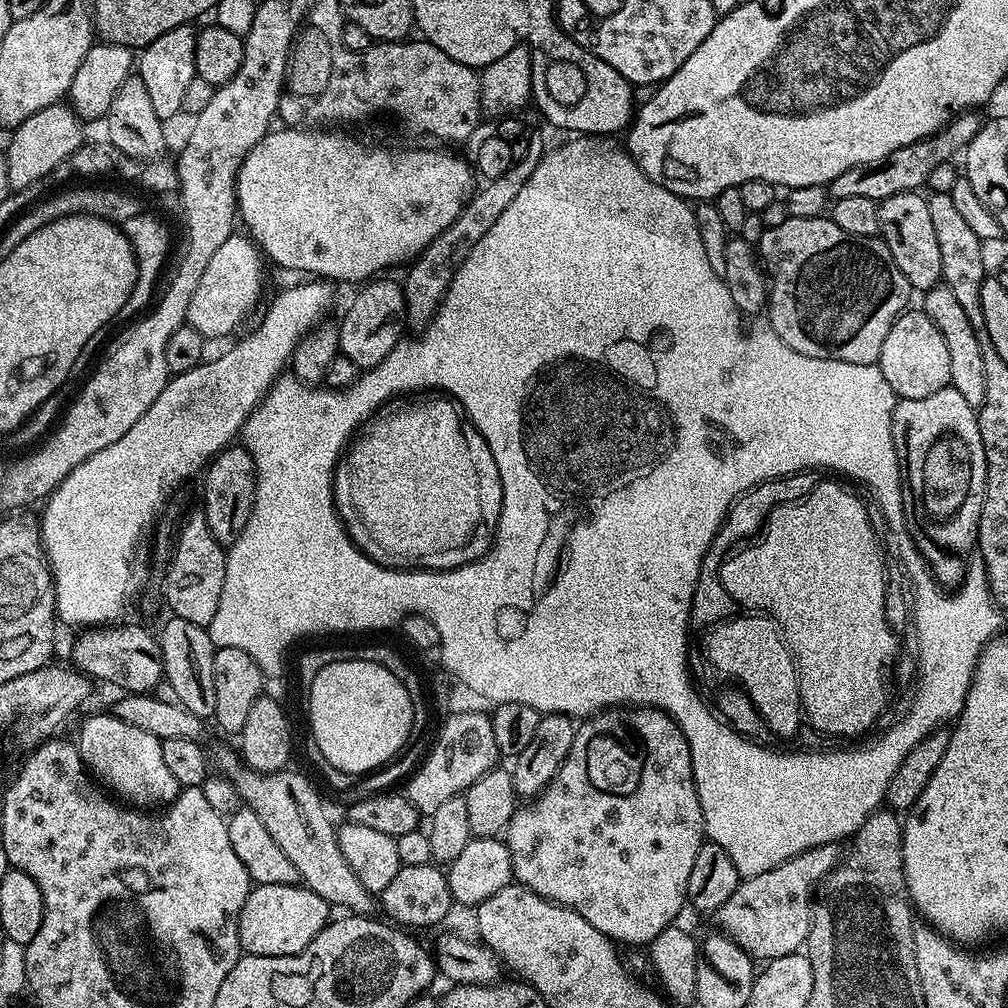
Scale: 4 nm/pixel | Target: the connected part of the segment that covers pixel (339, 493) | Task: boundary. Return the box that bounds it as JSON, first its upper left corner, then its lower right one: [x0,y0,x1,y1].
[332,394,494,572]

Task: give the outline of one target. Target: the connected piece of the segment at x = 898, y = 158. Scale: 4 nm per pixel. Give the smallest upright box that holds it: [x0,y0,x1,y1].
[830,110,982,202]

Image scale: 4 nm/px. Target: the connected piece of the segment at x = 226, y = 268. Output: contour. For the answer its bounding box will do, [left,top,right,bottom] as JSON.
[187,234,264,338]

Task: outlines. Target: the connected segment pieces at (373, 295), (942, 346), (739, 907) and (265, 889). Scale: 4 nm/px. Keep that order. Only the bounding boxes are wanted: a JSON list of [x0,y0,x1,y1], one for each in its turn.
[[339,278,406,370],[878,310,950,400],[714,843,842,962],[238,884,330,956]]

